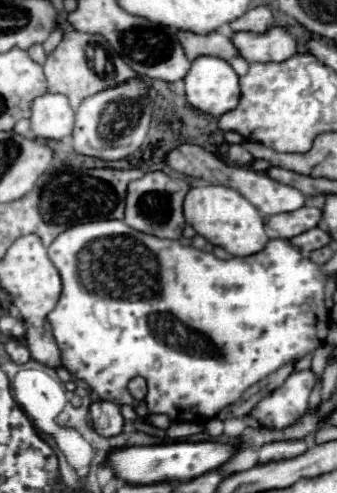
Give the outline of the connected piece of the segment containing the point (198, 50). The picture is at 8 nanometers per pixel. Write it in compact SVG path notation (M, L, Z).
M178 31L178 41L184 47L184 53L190 61L202 57L202 55L212 55L212 57L220 57L224 61L228 61L234 71L238 75L246 75L250 63L238 53L238 49L234 49L234 43L230 41L230 37L212 31L206 35L196 35L190 31Z

